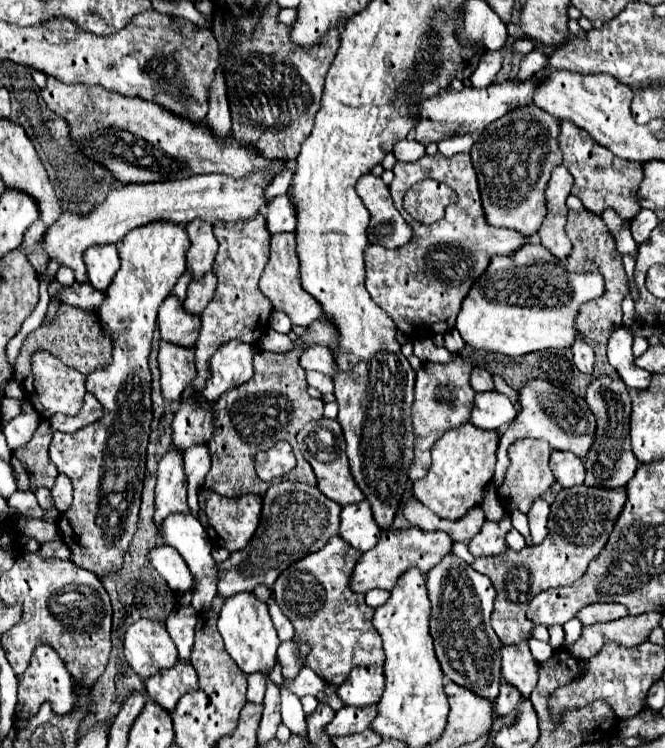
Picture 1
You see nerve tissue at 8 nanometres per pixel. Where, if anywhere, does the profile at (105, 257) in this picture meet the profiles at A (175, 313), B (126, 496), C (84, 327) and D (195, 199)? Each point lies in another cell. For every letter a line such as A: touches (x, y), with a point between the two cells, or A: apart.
A: apart
B: touches (117, 270)
C: apart
D: touches (84, 255)

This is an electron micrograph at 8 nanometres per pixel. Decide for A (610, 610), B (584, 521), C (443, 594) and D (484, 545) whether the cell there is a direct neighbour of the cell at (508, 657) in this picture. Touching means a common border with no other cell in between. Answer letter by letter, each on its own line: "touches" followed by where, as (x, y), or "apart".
A: apart
B: touches (514, 643)
C: touches (500, 664)
D: apart

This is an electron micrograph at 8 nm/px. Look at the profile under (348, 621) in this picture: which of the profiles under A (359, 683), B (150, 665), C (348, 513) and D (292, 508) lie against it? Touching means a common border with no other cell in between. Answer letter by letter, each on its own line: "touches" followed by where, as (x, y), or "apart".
A: touches (358, 667)
B: apart
C: touches (349, 544)
D: touches (303, 557)

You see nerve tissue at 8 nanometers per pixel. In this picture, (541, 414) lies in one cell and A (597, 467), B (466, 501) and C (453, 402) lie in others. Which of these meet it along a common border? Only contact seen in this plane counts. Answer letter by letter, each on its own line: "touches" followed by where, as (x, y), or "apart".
A: touches (596, 427)
B: touches (496, 459)
C: apart

